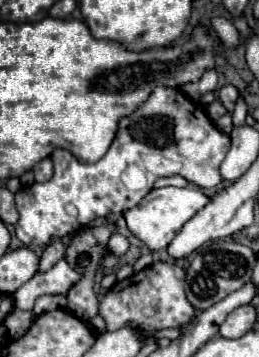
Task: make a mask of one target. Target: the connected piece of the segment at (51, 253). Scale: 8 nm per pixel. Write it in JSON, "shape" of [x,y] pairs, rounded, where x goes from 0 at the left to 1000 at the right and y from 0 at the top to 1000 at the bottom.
{"shape":[[[228,672],[197,678],[197,683],[174,695],[166,717],[158,717],[151,756],[189,756],[212,734],[228,734],[228,728],[243,723],[243,711],[251,711],[251,689],[243,689],[243,678],[228,678]]]}

